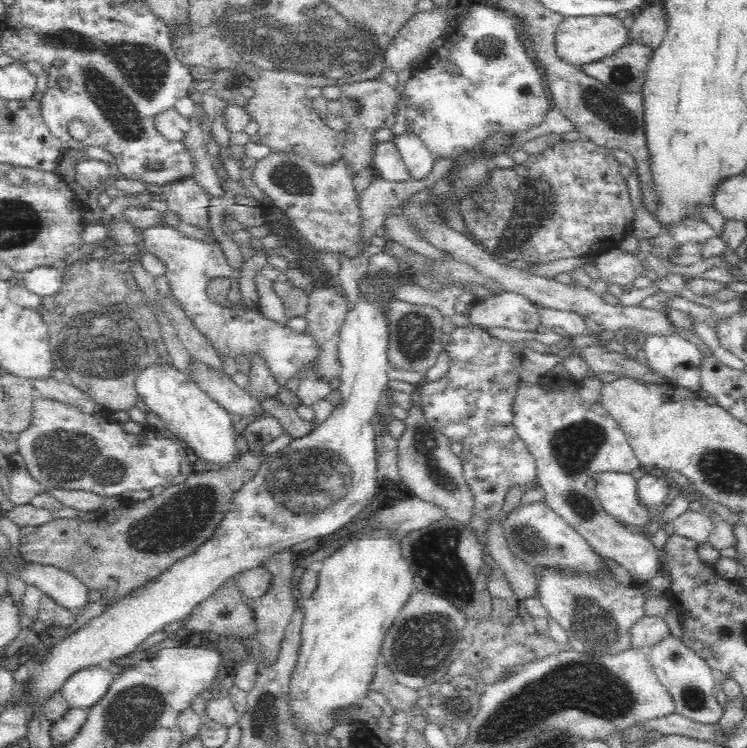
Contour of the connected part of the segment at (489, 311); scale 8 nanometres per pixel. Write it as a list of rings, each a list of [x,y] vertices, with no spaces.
[[[502,292],[494,298],[477,300],[469,305],[464,318],[472,327],[484,330],[504,327],[518,331],[536,331],[541,326],[534,305],[519,299],[515,292]]]

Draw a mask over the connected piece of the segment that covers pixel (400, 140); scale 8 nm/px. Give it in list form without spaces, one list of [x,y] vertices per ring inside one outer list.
[[[406,128],[402,134],[395,135],[395,141],[402,153],[409,179],[420,182],[430,178],[436,158],[412,132],[412,128]]]

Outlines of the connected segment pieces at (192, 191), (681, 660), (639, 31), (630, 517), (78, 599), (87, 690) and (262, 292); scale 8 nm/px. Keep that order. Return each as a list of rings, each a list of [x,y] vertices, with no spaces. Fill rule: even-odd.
[[[191,178],[167,183],[162,188],[167,208],[176,212],[179,222],[212,236],[212,227],[208,221],[209,198],[203,194],[202,188]]]
[[[670,637],[647,649],[654,673],[672,693],[676,713],[704,725],[718,725],[724,716],[724,705],[714,697],[713,670],[676,637]]]
[[[647,2],[634,15],[634,22],[628,29],[631,41],[656,49],[666,35],[666,9],[662,4]]]
[[[605,472],[596,481],[595,491],[606,513],[650,540],[656,533],[658,514],[654,506],[639,499],[637,480],[630,473]]]
[[[30,563],[25,569],[17,570],[19,579],[34,584],[54,603],[74,612],[90,606],[89,589],[78,579],[54,566]]]
[[[98,666],[84,668],[65,682],[61,693],[72,707],[90,710],[108,692],[112,682],[110,672]]]
[[[256,274],[255,284],[259,294],[258,311],[264,319],[272,320],[277,326],[288,327],[290,320],[283,302],[274,290],[273,283],[262,274]]]

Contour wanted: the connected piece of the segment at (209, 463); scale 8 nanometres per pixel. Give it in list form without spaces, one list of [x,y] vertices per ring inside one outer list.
[[[154,365],[142,369],[138,380],[135,380],[135,387],[140,400],[160,418],[164,428],[190,448],[196,454],[196,460],[206,464],[208,470],[229,469],[239,459],[236,432],[232,426],[234,418],[188,376],[170,365]]]

